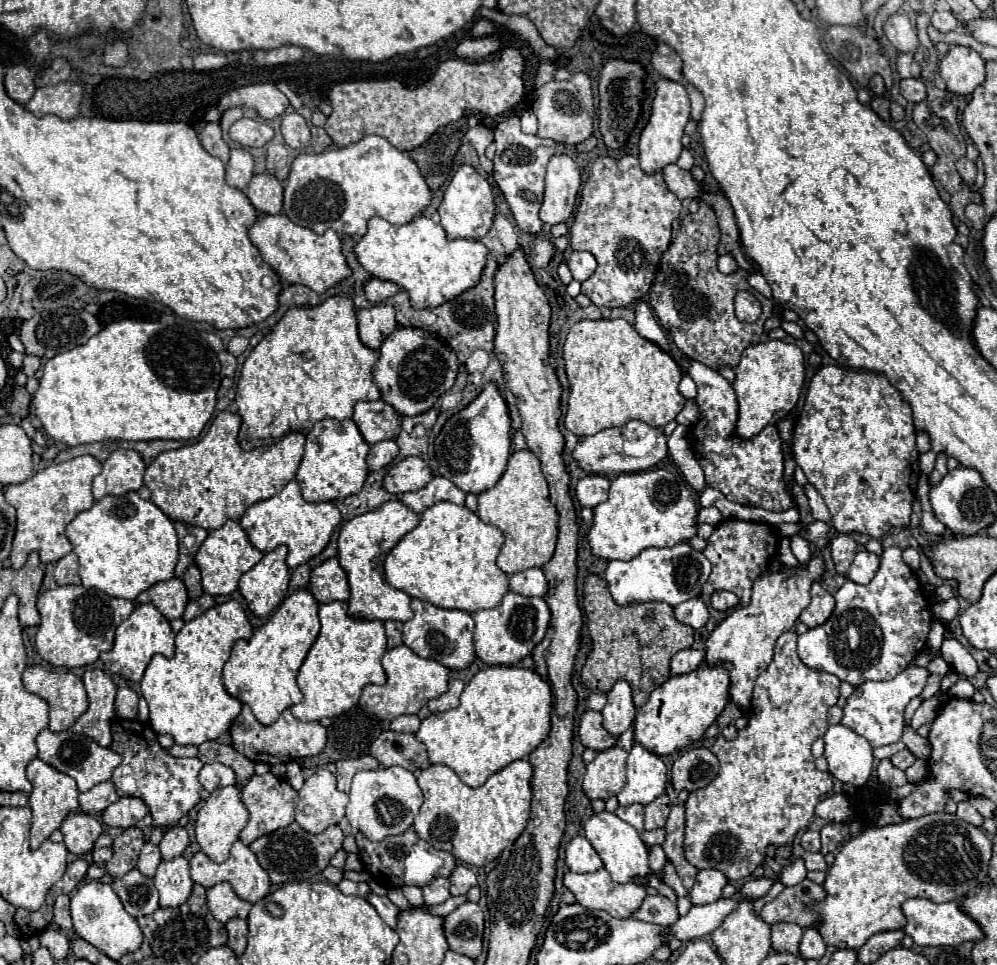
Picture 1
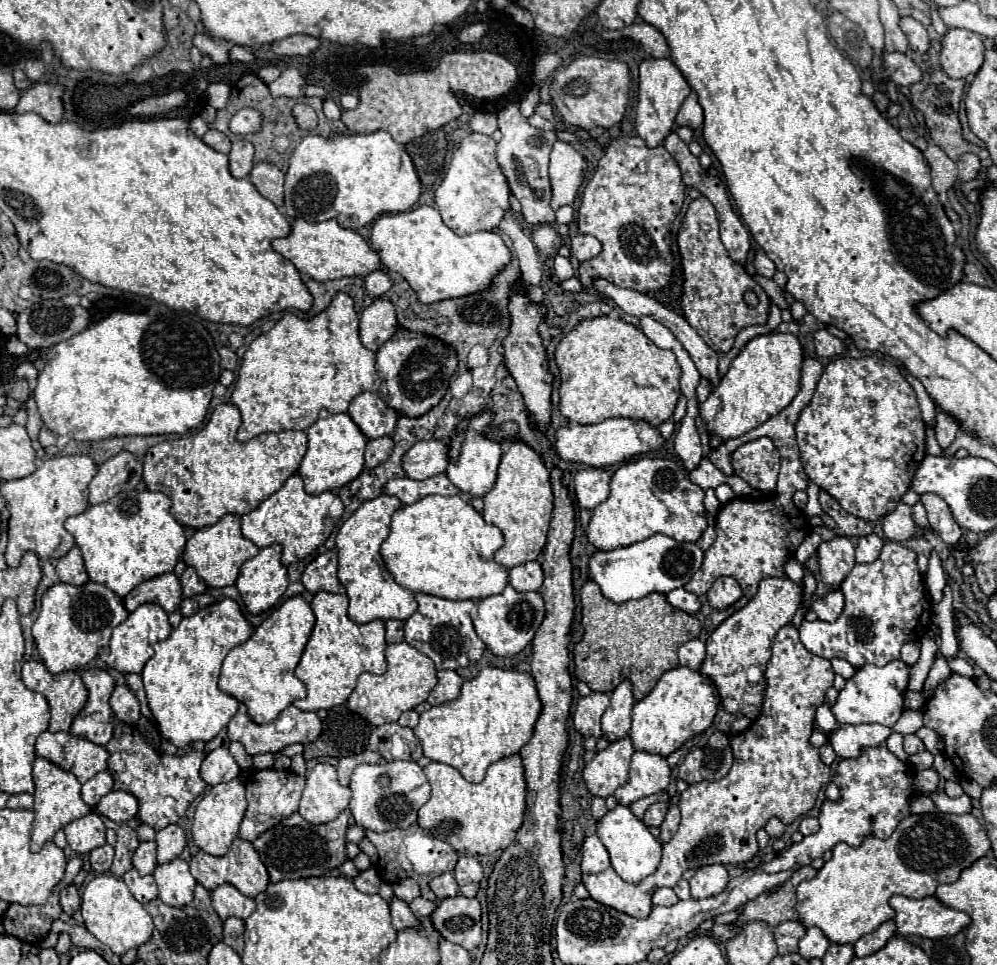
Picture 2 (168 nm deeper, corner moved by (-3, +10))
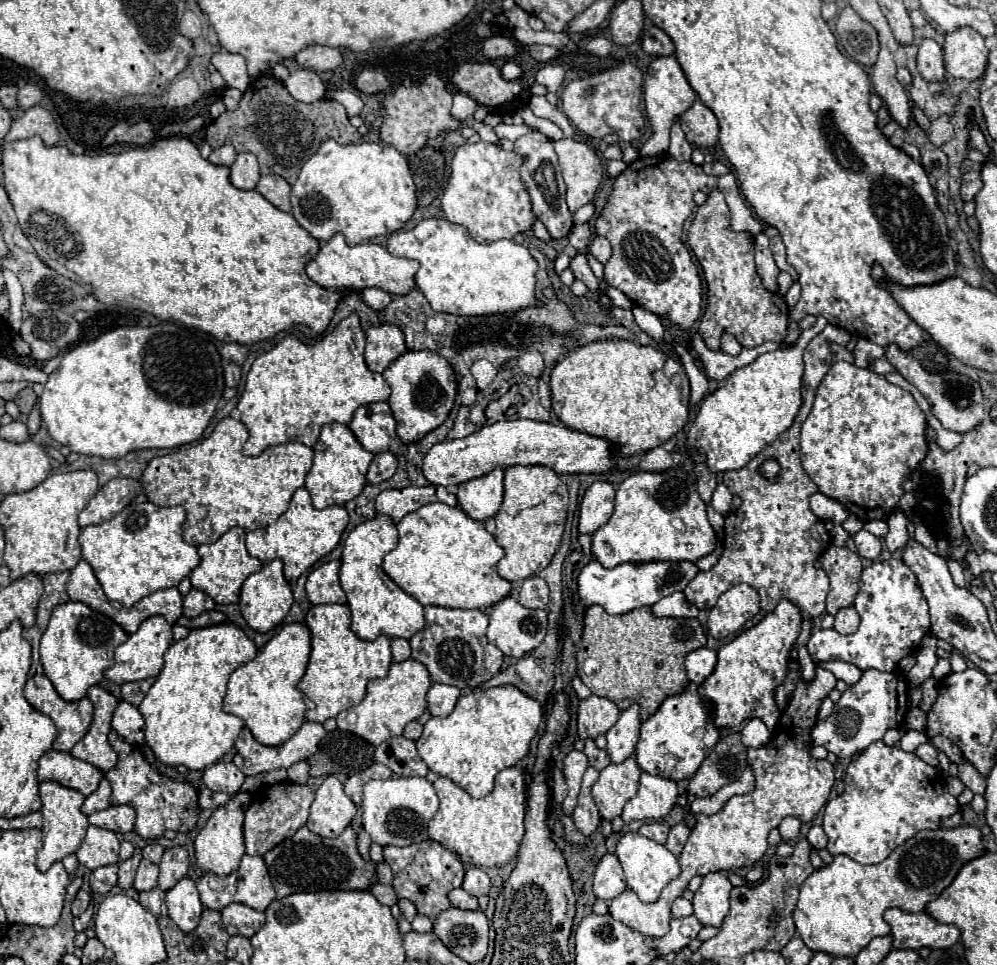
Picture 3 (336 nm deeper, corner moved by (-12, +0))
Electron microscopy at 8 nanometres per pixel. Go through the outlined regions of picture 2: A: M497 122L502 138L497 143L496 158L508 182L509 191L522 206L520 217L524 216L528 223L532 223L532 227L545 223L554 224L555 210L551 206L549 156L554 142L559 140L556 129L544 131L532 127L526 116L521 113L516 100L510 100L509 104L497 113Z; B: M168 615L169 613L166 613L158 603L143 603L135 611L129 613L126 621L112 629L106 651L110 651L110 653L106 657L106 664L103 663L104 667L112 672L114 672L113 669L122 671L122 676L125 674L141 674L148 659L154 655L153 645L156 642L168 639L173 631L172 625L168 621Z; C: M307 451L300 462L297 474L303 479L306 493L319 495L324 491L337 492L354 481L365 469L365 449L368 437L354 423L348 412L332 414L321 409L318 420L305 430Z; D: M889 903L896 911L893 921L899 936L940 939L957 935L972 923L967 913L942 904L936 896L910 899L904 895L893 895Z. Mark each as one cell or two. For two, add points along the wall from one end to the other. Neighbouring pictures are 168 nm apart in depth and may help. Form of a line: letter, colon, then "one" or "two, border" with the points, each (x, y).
A: one
B: one
C: one
D: one

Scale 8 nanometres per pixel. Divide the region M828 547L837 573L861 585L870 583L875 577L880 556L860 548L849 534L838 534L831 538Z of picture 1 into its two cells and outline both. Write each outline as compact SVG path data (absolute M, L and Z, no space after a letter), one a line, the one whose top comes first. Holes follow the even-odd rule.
M838 534L835 538L831 538L828 547L830 547L831 560L833 560L835 571L846 576L860 546L849 534Z
M860 548L853 558L853 563L846 573L846 577L854 583L866 585L875 577L875 573L879 569L880 556L876 553Z

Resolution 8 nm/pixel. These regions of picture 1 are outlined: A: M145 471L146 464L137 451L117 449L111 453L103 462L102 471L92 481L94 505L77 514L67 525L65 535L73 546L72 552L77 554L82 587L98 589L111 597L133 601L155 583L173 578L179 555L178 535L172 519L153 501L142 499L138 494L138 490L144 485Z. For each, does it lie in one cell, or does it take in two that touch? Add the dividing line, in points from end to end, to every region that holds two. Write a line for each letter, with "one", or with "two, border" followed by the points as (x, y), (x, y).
A: two, border (137, 492), (130, 491), (118, 495), (107, 494), (94, 502)

